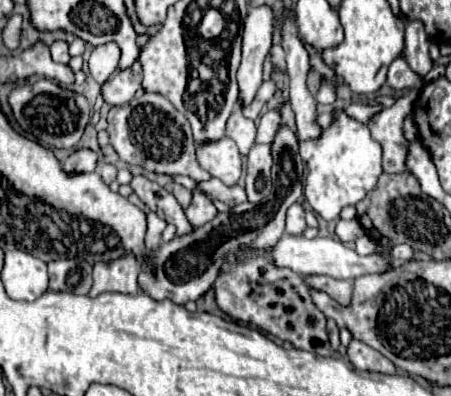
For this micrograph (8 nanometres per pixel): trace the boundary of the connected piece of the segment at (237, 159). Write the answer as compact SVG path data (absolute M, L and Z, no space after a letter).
M225 137L217 143L207 143L197 147L199 165L211 173L211 177L219 179L225 185L237 185L243 173L243 161L235 147L235 143Z

